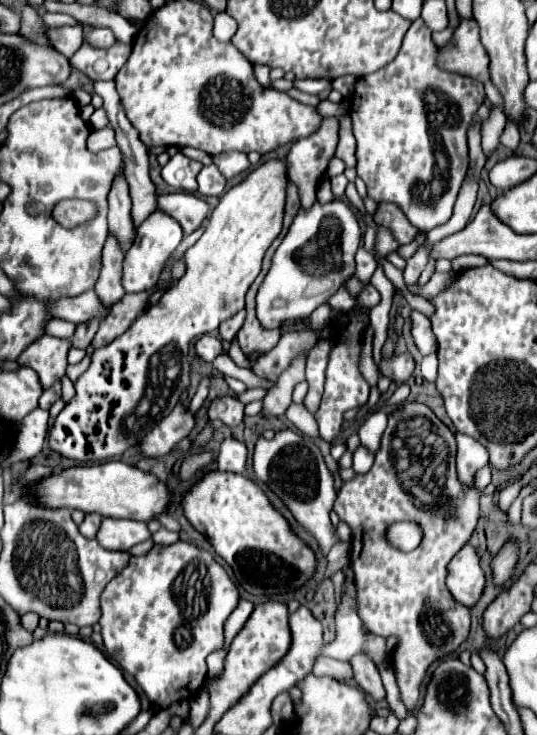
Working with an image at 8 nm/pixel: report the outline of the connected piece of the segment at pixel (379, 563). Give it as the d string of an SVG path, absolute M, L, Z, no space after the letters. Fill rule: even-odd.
M405 402L401 404L395 412L389 414L389 424L387 424L387 430L383 432L383 438L381 438L381 444L379 444L379 450L375 452L375 462L371 466L371 470L367 474L361 474L361 476L353 476L349 482L345 482L337 494L337 500L335 500L335 512L339 516L341 522L345 522L349 528L351 528L351 568L355 572L355 586L357 586L357 614L359 618L363 620L365 628L377 636L383 636L383 638L389 638L389 636L395 636L397 638L397 644L393 648L393 656L391 656L391 666L395 668L395 678L397 678L397 686L401 690L401 700L407 708L407 712L415 712L417 710L417 702L419 702L419 688L421 688L421 682L429 670L429 666L437 660L441 660L443 656L449 656L453 654L469 636L469 628L471 628L471 614L469 614L469 608L459 604L449 588L445 586L445 574L447 574L447 564L449 560L469 542L475 526L477 526L477 520L479 520L479 492L477 488L467 488L459 478L457 478L457 468L455 468L455 436L453 432L425 406L425 404L419 404L419 402ZM399 520L411 520L411 522L417 522L423 530L423 540L421 544L413 550L413 552L399 552L397 548L393 548L391 544L387 544L385 540L385 530L387 526L391 526L393 522L399 522Z

